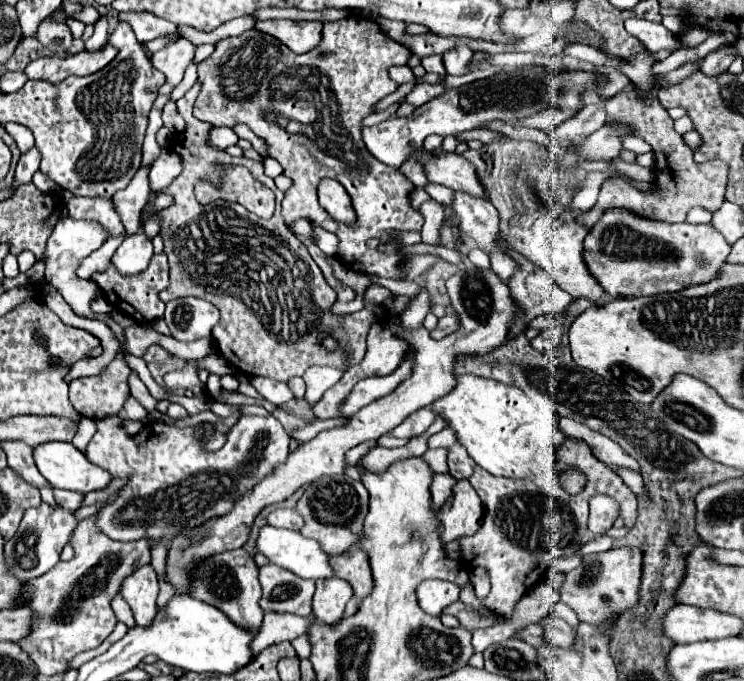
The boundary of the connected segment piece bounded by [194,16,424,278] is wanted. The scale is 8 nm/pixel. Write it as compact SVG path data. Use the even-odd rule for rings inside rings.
M360 16L326 22L322 30L322 42L304 56L284 50L284 44L270 34L248 30L240 36L230 36L216 42L216 50L212 52L212 56L198 64L198 82L202 84L202 90L194 104L194 118L212 126L246 124L256 136L264 138L270 146L270 156L276 158L282 164L284 174L292 178L292 186L282 200L284 222L290 226L294 220L306 218L322 226L324 230L334 232L340 238L338 260L354 272L376 272L378 276L398 278L398 260L402 256L384 256L376 248L368 248L366 240L380 238L382 242L396 242L392 230L420 230L424 218L410 206L410 192L414 190L414 184L408 182L396 168L380 164L374 156L368 154L360 138L360 122L372 112L376 102L398 88L398 84L394 84L394 80L390 80L388 76L388 68L404 66L408 64L408 60L410 50L406 46L390 40L376 22ZM322 178L332 178L346 188L356 210L354 228L338 224L318 204L316 188Z

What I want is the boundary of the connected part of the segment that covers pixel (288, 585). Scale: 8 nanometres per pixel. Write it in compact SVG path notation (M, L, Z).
M276 564L262 566L258 578L262 584L260 606L264 612L290 612L298 616L308 616L312 612L314 580L298 578Z

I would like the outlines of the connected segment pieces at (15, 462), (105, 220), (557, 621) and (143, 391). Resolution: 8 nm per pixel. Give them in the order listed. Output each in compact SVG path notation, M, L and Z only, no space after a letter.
M6 442L2 444L6 456L8 456L8 466L18 472L28 484L34 484L36 488L48 486L48 480L38 472L34 460L32 460L32 446L24 442Z
M72 198L68 206L68 216L74 220L94 220L106 228L108 236L120 236L124 232L118 214L114 212L110 198Z
M546 616L544 618L544 624L546 624L546 638L562 648L568 648L574 644L576 640L576 630L572 626L568 626L562 618L558 616Z
M132 372L128 384L130 384L130 394L132 394L132 396L134 396L134 398L136 398L136 400L138 400L138 402L148 410L148 412L154 412L156 406L158 406L158 400L150 396L148 388L146 388L144 382L136 376L136 372Z

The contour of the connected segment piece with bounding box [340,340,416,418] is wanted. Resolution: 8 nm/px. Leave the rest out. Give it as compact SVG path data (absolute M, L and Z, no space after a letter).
M404 340L408 344L408 352L402 360L402 364L392 372L392 374L386 374L386 376L374 376L374 378L364 378L360 380L354 390L350 392L350 396L344 400L342 404L342 416L344 418L350 418L354 416L362 406L378 400L378 398L384 398L388 396L390 392L394 392L394 388L398 388L398 384L402 384L402 380L406 380L412 370L414 370L414 360L416 360L416 348Z

